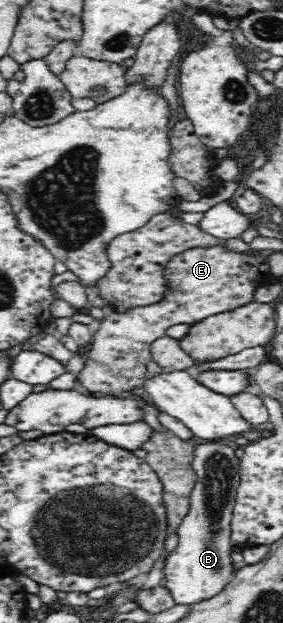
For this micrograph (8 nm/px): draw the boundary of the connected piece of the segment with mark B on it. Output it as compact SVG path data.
M196 441L194 470L197 481L190 495L190 506L177 528L178 545L165 560L164 580L161 583L173 597L176 605L191 605L220 595L234 578L231 520L235 494L240 482L240 460L230 446Z

